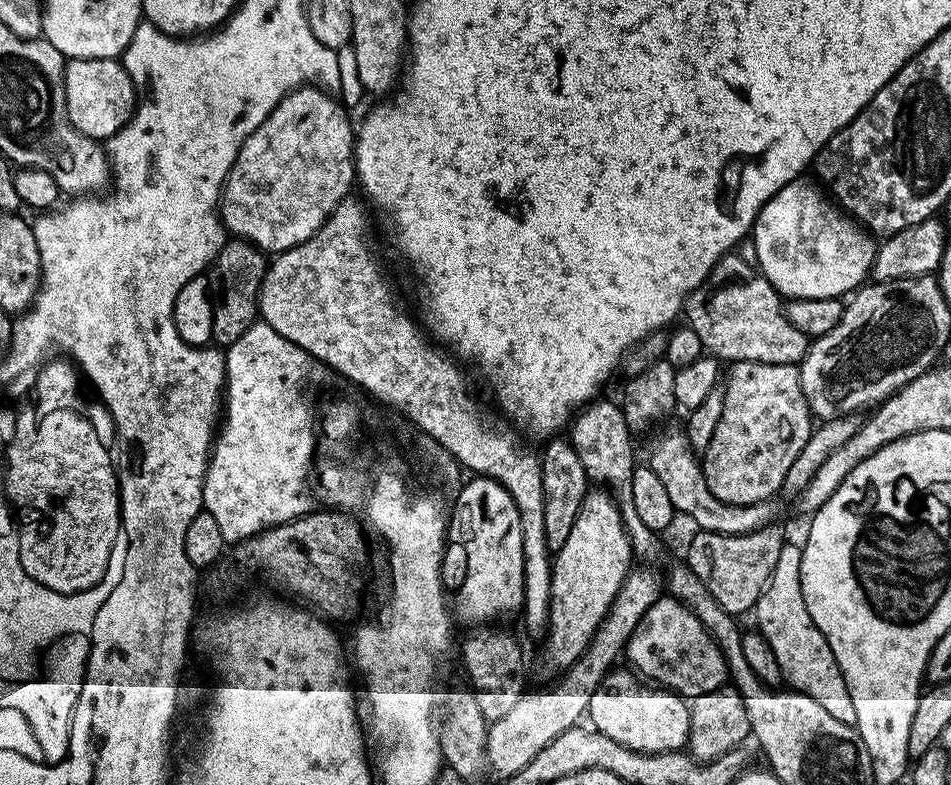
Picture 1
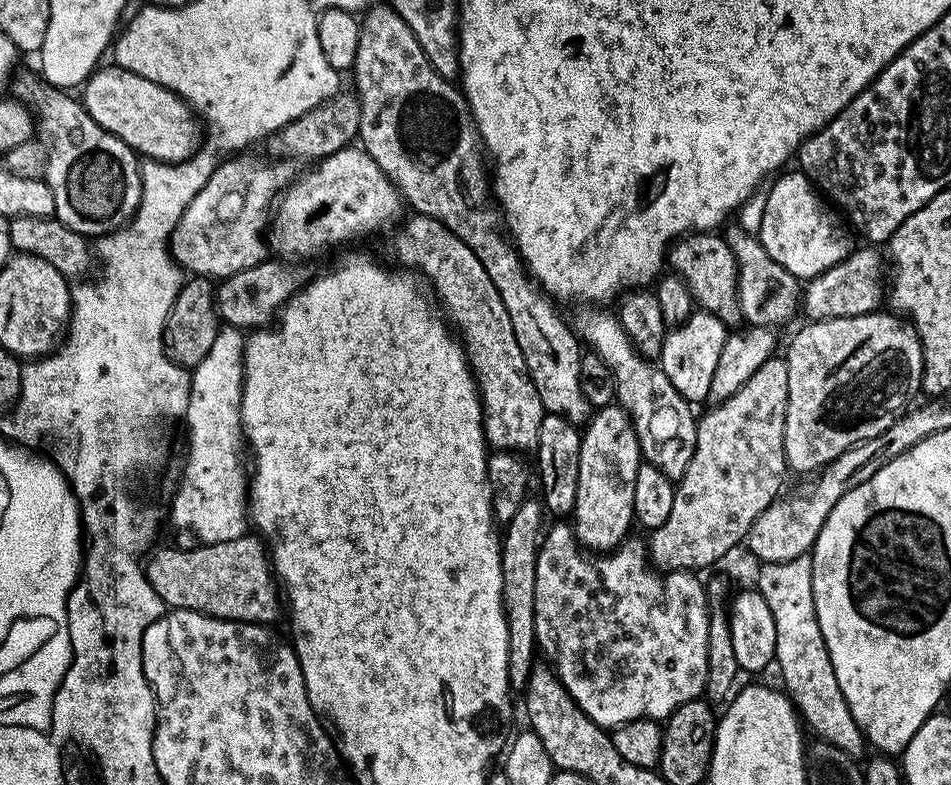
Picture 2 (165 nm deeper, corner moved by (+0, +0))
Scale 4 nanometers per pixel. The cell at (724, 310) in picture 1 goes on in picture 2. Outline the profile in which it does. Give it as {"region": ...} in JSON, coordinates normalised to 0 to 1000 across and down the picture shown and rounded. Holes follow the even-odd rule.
{"region":[[[731,294],[716,301],[701,317],[700,331],[706,345],[719,357],[728,377],[728,386],[735,396],[753,401],[761,414],[774,415],[780,408],[778,386],[774,378],[776,339],[764,304],[760,299],[753,299],[757,298],[752,294]]]}

